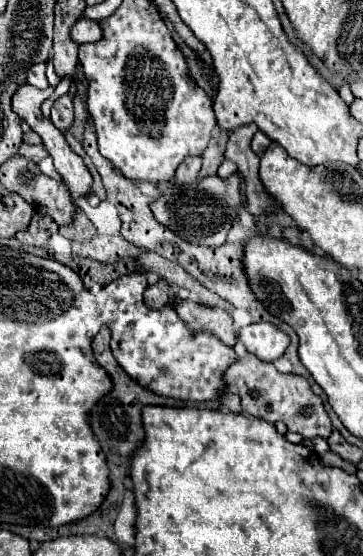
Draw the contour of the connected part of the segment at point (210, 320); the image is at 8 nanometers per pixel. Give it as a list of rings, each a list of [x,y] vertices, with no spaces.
[[[178,300],[174,306],[178,316],[182,316],[182,322],[194,330],[210,330],[216,338],[220,338],[226,346],[234,346],[234,330],[232,330],[232,318],[222,308],[210,308],[192,300]]]

